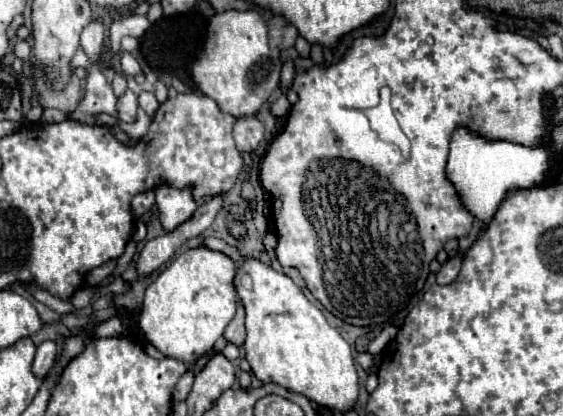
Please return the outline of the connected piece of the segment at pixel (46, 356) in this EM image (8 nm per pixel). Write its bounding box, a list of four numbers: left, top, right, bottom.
[32,341,58,377]

